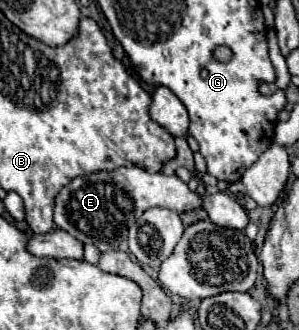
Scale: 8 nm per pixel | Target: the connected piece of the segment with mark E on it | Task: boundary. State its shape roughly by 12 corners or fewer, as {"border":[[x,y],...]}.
{"border":[[131,164],[73,178],[53,222],[101,252],[125,242],[147,208],[201,206],[245,230],[225,192],[199,198],[177,176]]}

